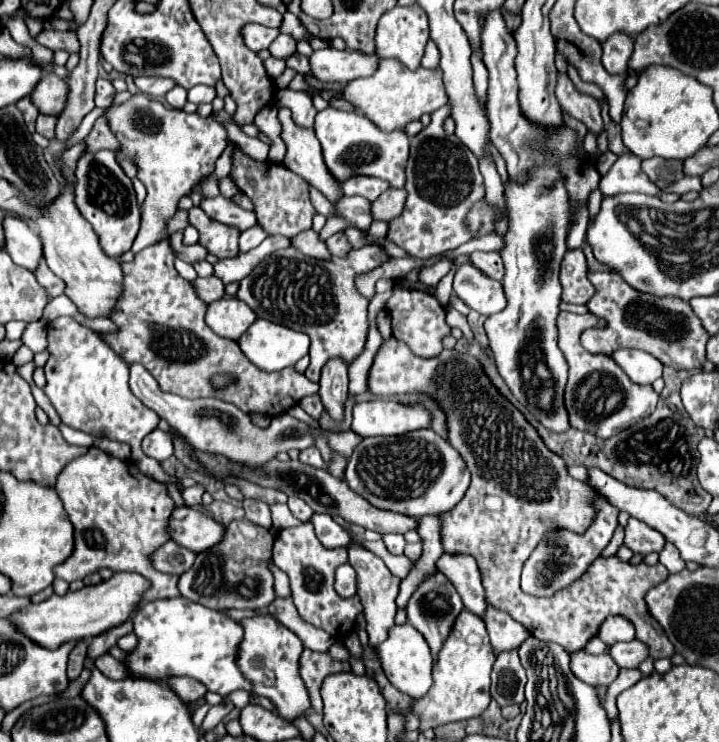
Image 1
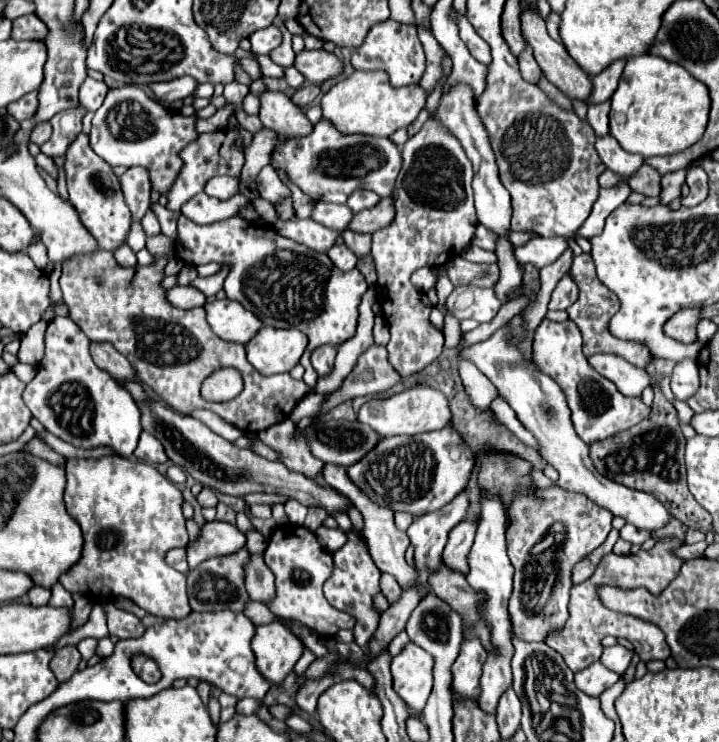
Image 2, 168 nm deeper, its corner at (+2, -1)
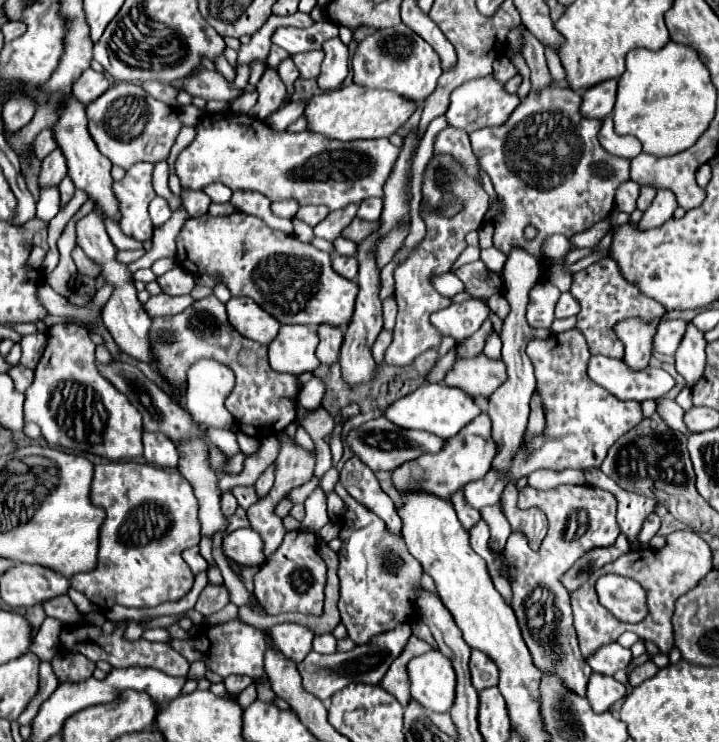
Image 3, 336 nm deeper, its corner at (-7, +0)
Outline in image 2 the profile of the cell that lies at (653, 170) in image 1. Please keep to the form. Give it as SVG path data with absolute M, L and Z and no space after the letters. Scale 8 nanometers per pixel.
M642 165L630 179L628 179L628 185L632 191L636 193L642 193L646 197L658 197L660 193L660 175L658 171L652 171L652 167L648 165Z

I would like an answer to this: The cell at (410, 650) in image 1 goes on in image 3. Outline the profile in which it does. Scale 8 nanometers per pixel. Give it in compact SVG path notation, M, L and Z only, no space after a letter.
M437 650L415 656L407 664L409 690L415 702L433 712L447 712L455 698L455 670Z

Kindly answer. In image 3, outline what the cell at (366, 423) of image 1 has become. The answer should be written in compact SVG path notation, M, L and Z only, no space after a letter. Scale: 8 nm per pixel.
M439 382L439 384L423 384L415 392L395 400L393 404L385 408L383 416L401 428L425 430L425 432L437 434L439 438L451 438L479 414L481 410L477 408L477 404L473 402L469 394L465 394L459 388L451 388Z

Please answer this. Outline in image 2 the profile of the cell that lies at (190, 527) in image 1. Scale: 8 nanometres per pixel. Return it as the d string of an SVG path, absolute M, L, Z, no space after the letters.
M212 521L202 527L200 539L188 545L188 565L198 567L202 561L218 555L234 555L246 545L246 535L230 523Z

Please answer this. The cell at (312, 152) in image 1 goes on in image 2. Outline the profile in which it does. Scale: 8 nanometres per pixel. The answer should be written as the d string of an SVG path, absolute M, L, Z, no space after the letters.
M268 89L260 95L258 117L264 127L278 131L284 139L288 139L288 135L306 135L312 131L312 125L306 119L304 111L296 107L282 91Z

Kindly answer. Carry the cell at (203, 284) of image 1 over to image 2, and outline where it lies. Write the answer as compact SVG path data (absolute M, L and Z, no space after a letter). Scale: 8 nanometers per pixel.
M186 285L186 287L172 287L166 291L166 301L172 307L178 309L194 309L206 303L206 297L200 295L200 291L196 291L194 287Z

